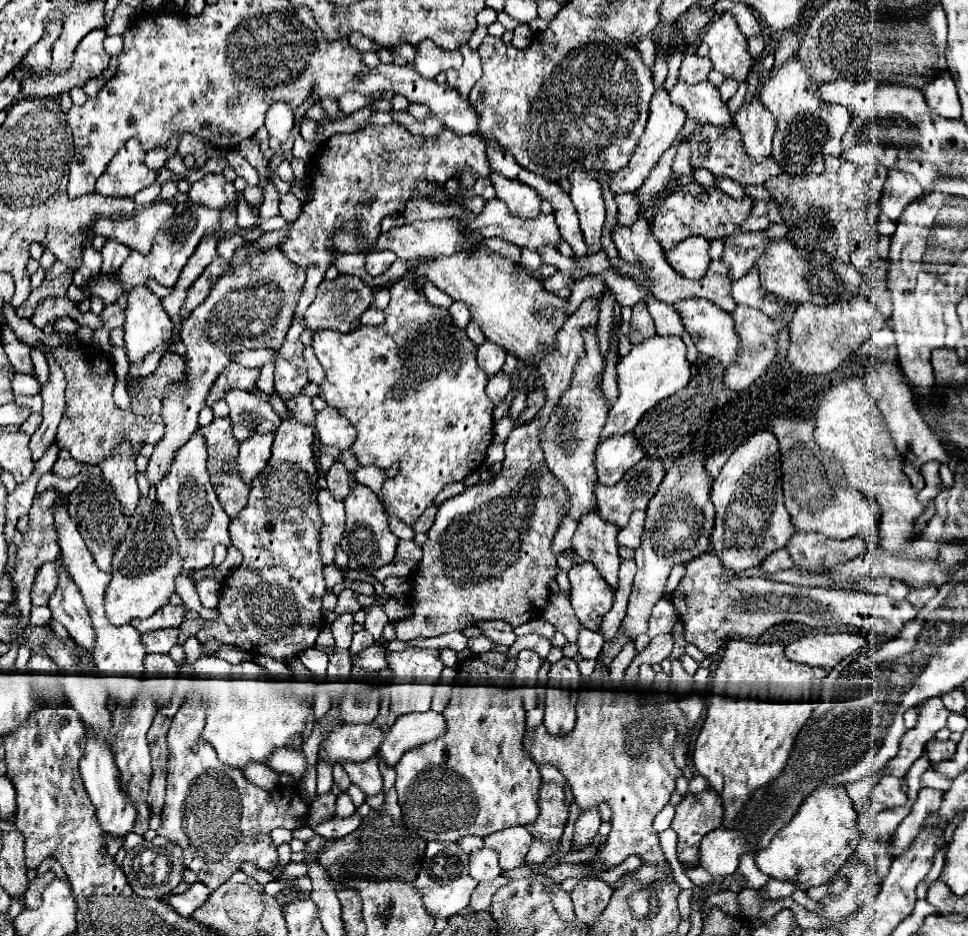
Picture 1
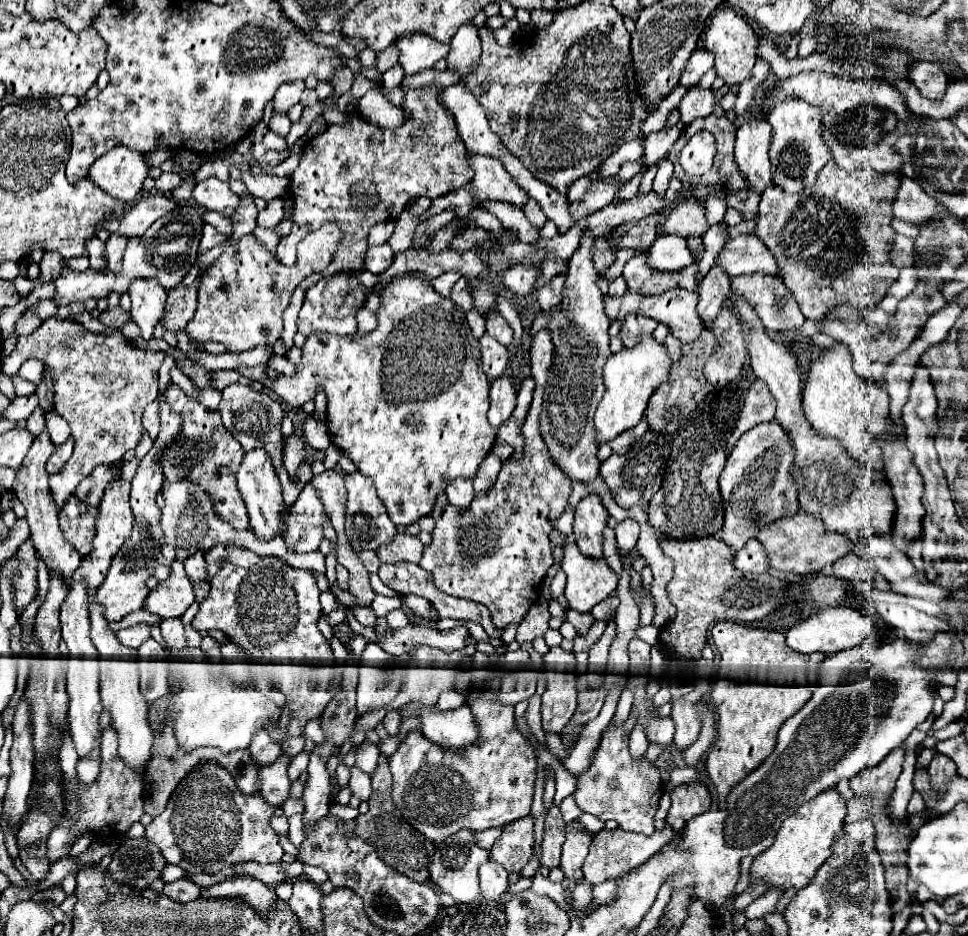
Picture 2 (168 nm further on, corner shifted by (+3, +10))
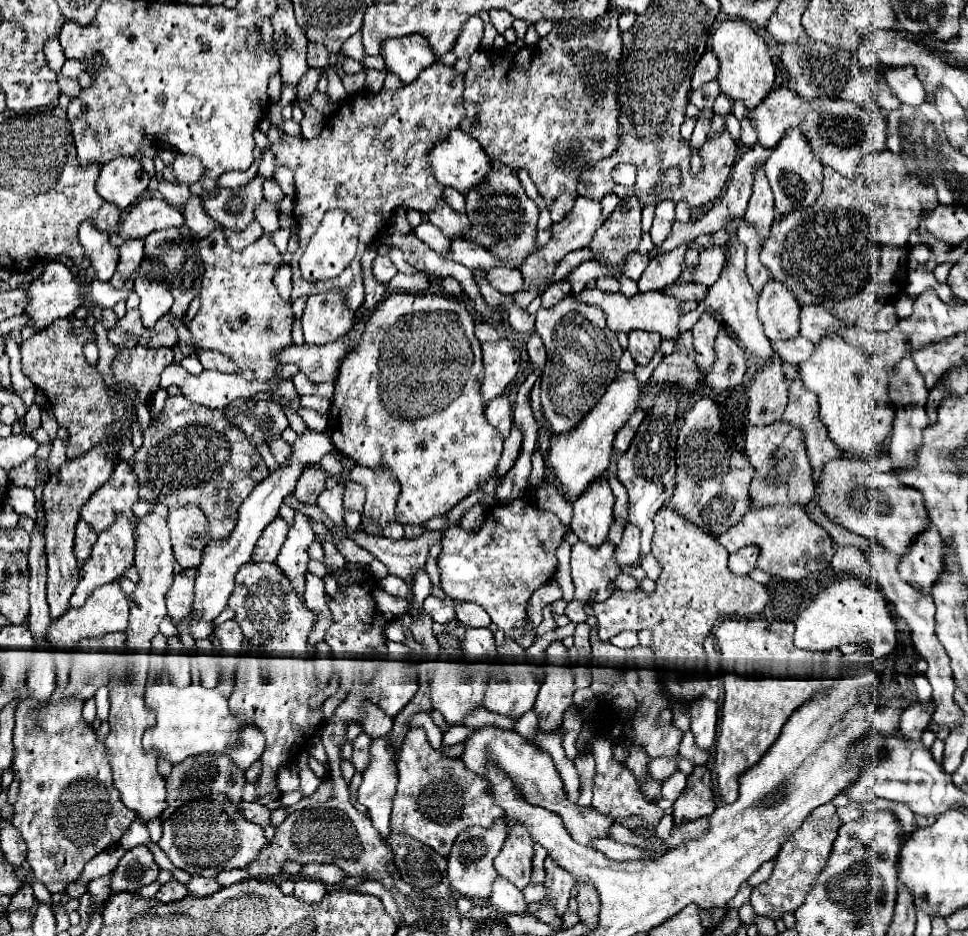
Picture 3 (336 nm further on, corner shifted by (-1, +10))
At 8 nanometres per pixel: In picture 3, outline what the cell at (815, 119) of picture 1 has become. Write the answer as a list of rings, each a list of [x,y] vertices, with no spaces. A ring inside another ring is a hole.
[[[790,129],[786,137],[772,149],[772,155],[768,157],[766,165],[766,177],[770,181],[770,187],[774,191],[774,201],[776,201],[776,211],[780,215],[794,211],[794,209],[804,209],[808,205],[814,205],[818,195],[822,193],[822,161],[814,157],[810,143],[806,141],[806,135],[800,129]]]

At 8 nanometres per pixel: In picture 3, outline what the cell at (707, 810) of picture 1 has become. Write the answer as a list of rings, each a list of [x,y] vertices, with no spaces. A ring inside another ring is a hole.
[[[694,767],[692,775],[688,775],[686,789],[674,801],[674,825],[684,821],[694,821],[700,817],[708,817],[716,809],[712,779],[708,767]]]

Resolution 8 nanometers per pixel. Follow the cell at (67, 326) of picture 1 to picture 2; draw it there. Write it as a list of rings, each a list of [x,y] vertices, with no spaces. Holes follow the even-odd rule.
[[[48,299],[48,301],[38,301],[38,307],[36,307],[36,315],[44,321],[44,319],[48,319],[48,317],[52,317],[56,313],[56,305],[54,305],[54,301],[52,299]]]

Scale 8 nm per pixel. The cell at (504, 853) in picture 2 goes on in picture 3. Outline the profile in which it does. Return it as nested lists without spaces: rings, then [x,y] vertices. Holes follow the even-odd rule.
[[[516,823],[508,833],[502,851],[494,859],[494,867],[518,889],[524,889],[530,883],[532,857],[534,857],[534,841],[530,833],[526,833],[526,827]]]

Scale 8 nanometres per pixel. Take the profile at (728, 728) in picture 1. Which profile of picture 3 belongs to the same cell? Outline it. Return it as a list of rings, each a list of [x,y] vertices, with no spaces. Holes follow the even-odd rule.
[[[724,675],[724,705],[720,735],[716,739],[716,775],[718,791],[724,803],[738,797],[738,777],[756,765],[762,755],[778,739],[788,717],[806,703],[816,691],[826,687],[826,679],[742,679],[738,675]]]

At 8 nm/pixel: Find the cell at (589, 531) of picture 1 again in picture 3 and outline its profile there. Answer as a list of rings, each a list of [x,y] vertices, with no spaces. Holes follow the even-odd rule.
[[[606,479],[594,481],[582,493],[582,497],[574,501],[572,531],[580,537],[580,541],[588,543],[590,547],[600,547],[606,541],[608,529],[614,521],[612,505],[614,495]]]

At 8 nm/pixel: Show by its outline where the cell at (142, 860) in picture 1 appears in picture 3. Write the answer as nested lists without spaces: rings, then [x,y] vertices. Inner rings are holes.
[[[138,845],[134,849],[128,849],[124,857],[118,861],[116,869],[112,871],[110,889],[114,893],[120,893],[120,891],[134,893],[140,887],[154,883],[158,873],[160,873],[160,867],[154,861],[152,851],[146,845]]]

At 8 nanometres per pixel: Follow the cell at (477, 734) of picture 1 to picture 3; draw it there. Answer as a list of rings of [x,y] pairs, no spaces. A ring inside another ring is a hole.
[[[410,729],[400,747],[398,789],[390,817],[390,829],[408,833],[410,837],[430,845],[436,853],[448,857],[450,847],[460,831],[472,825],[490,827],[502,819],[502,807],[494,801],[486,777],[466,769],[462,759],[442,755],[428,743],[424,729]]]

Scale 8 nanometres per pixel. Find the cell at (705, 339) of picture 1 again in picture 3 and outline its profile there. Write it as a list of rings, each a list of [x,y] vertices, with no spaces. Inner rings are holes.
[[[584,289],[578,295],[578,299],[598,305],[606,313],[606,321],[612,331],[628,333],[632,329],[646,329],[646,331],[658,331],[664,339],[674,339],[674,341],[680,339],[678,323],[680,323],[682,311],[680,311],[680,301],[672,295],[650,291],[650,293],[636,293],[634,297],[626,297],[622,293],[604,293],[600,289]]]

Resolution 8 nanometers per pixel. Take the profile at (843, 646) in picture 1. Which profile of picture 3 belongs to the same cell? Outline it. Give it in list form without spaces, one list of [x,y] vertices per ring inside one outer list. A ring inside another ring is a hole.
[[[852,577],[834,581],[828,589],[816,595],[816,599],[798,615],[794,633],[794,645],[806,651],[830,651],[844,643],[866,643],[878,659],[890,655],[896,645],[896,623],[884,595]]]

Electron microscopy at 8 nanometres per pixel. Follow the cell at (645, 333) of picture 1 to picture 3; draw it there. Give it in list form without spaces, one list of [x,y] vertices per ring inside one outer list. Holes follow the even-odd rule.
[[[636,329],[634,333],[628,333],[628,351],[634,357],[638,365],[646,365],[654,351],[660,347],[658,333],[646,333],[642,329]]]

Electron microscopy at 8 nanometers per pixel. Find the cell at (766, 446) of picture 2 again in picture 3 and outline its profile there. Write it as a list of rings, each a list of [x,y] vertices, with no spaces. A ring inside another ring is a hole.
[[[776,421],[766,427],[748,427],[744,439],[744,451],[754,467],[756,475],[750,481],[750,509],[762,509],[770,505],[808,505],[814,495],[812,467],[806,455],[802,431],[786,421]]]

